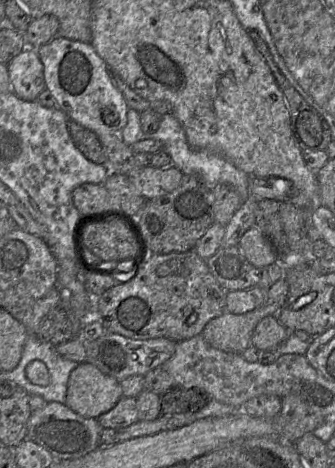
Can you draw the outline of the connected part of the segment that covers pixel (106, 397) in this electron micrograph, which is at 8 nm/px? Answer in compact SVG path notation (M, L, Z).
M80 363L71 372L65 404L84 418L97 419L100 415L110 411L122 398L120 381L101 372L91 363Z

